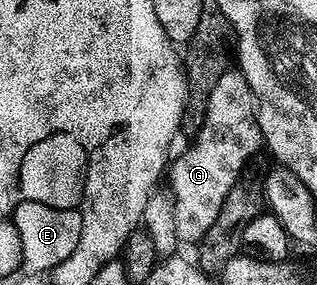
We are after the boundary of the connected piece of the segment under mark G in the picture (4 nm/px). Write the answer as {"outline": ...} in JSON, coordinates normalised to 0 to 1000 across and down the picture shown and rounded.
{"outline":[[[744,242],[713,246],[703,267],[691,267],[678,309],[666,309],[647,418],[628,463],[606,474],[599,498],[609,502],[558,558],[543,558],[527,596],[527,639],[533,625],[533,653],[546,663],[539,698],[549,723],[552,814],[574,853],[621,856],[653,814],[653,800],[678,786],[691,730],[703,730],[703,702],[716,702],[716,688],[751,649],[748,621],[757,618],[760,593],[782,575],[785,551],[830,512],[823,453],[811,432],[811,347],[798,340],[779,281]]]}

